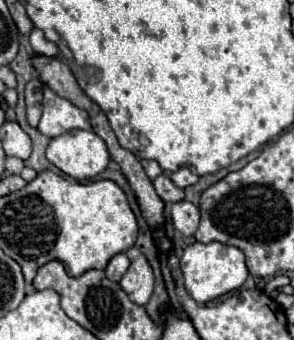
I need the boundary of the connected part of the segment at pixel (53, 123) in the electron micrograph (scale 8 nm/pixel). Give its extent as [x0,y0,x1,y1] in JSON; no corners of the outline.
[37,87,91,137]

